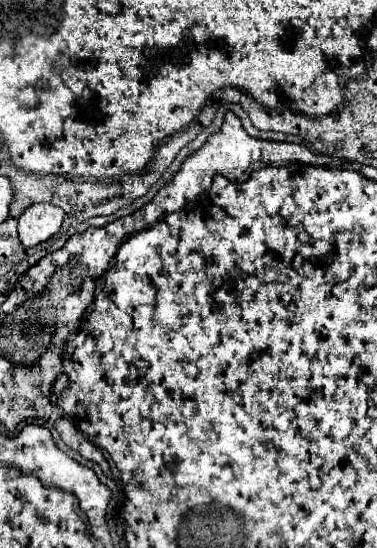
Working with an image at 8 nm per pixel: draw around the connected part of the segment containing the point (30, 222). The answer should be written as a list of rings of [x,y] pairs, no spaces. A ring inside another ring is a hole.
[[[35,203],[19,217],[19,239],[23,247],[35,247],[53,237],[63,223],[63,211],[49,203]]]

